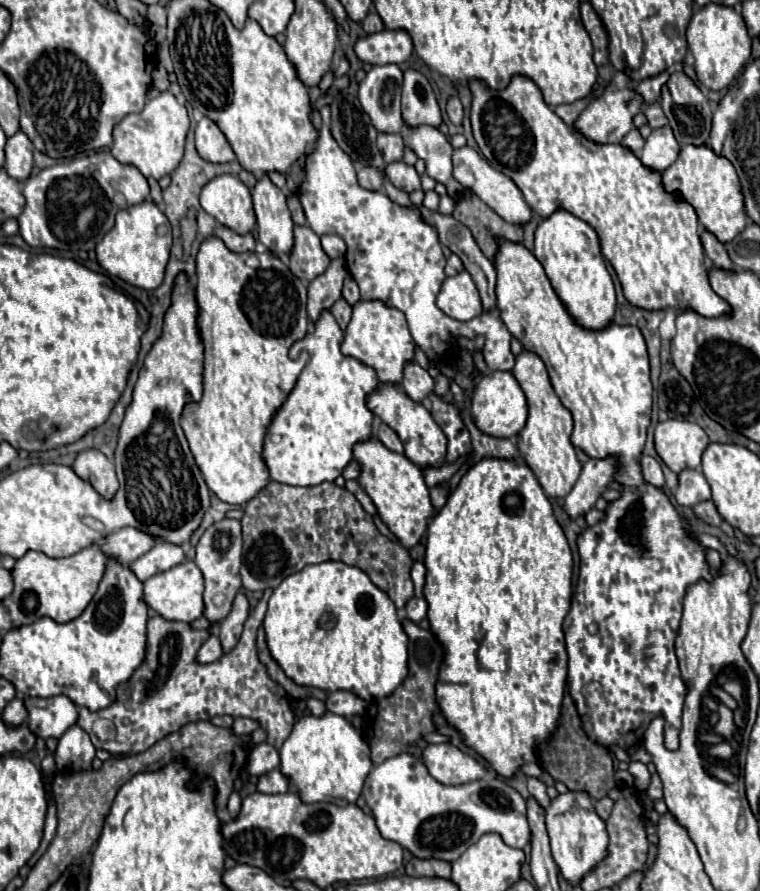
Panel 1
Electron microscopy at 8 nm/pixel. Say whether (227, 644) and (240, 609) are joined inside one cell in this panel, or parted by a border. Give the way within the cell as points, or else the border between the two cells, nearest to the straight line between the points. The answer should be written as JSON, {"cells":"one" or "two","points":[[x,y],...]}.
{"cells":"one","points":[[229,633]]}

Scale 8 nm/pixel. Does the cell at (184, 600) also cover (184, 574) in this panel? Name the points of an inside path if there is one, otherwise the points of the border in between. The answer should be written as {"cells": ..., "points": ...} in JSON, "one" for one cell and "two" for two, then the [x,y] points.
{"cells":"one","points":[[191,587]]}

